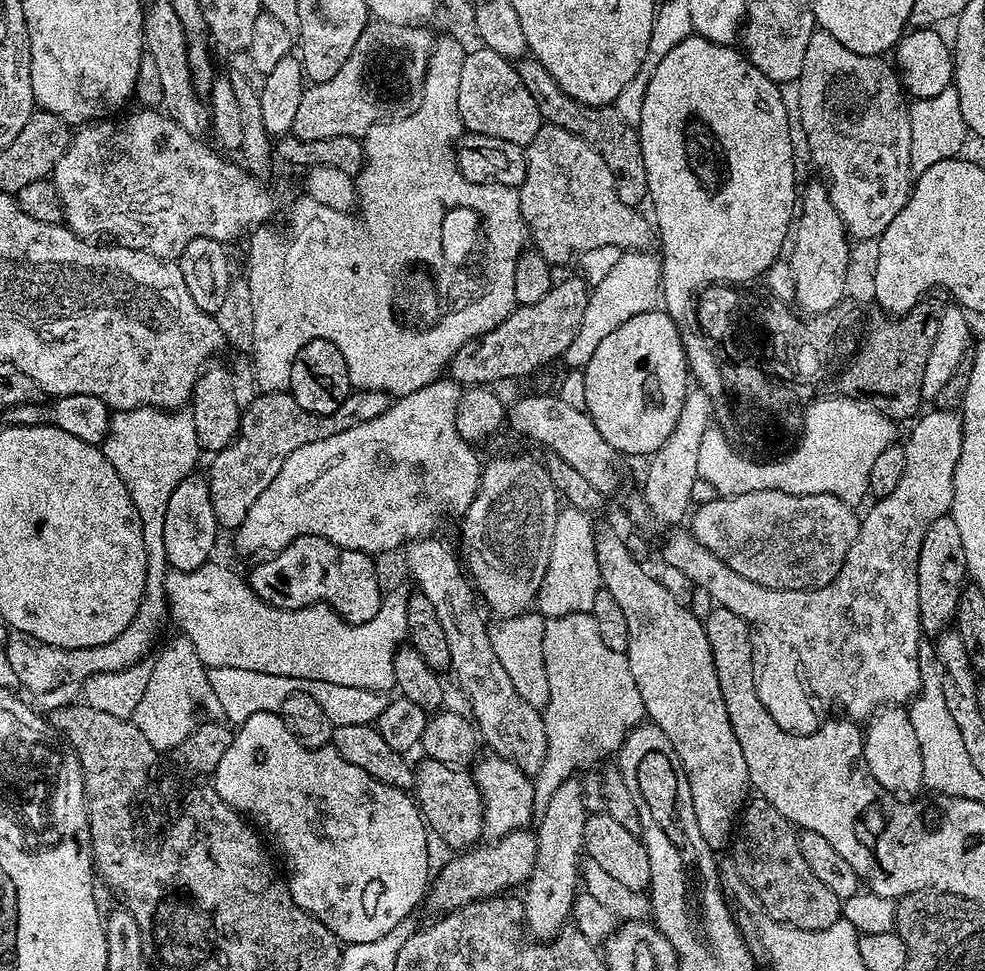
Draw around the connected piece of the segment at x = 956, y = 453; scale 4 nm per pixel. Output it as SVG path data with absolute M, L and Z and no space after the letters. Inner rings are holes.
M944 408L938 409L937 412L926 412L915 421L917 424L913 426L912 433L908 436L908 444L903 445L906 466L902 470L902 479L899 480L898 486L894 486L894 490L890 490L888 496L879 497L875 501L876 505L868 513L863 513L858 538L854 542L854 546L850 546L850 554L846 554L846 562L842 562L842 570L838 570L834 582L830 582L818 590L774 590L766 586L758 586L754 582L742 578L740 574L734 574L734 570L730 570L713 552L706 550L704 546L699 544L692 536L691 531L688 530L684 530L684 532L676 532L680 530L669 531L672 533L665 538L664 545L660 548L659 559L663 563L682 570L682 574L686 574L686 578L690 578L690 582L699 591L701 588L702 591L708 592L709 598L713 600L711 602L713 605L738 614L738 618L742 618L748 624L754 645L754 667L756 669L756 693L758 698L762 702L762 706L766 706L770 718L774 718L774 722L778 722L778 726L782 730L792 732L796 736L804 737L806 734L815 732L829 715L828 707L831 704L837 704L844 711L841 713L847 719L853 722L864 722L877 710L885 706L907 705L920 693L920 662L922 659L920 636L922 637L922 629L920 627L920 611L918 610L918 554L922 550L922 538L926 538L926 530L930 526L930 522L949 515L952 506L954 470L960 457L962 434L964 433L963 419L957 413L955 416L954 413L947 412Z

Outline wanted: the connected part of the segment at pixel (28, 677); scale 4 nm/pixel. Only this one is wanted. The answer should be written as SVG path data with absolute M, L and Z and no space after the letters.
M131 408L125 412L112 412L112 421L108 427L108 436L102 445L104 457L118 470L118 478L126 482L126 490L130 490L130 498L134 502L134 510L138 510L138 518L142 522L142 546L146 546L148 565L146 566L146 586L142 590L142 602L138 602L138 614L134 614L134 622L118 634L110 642L102 646L89 648L59 648L50 646L46 642L38 642L23 634L13 635L12 641L6 644L10 666L14 674L18 674L20 684L28 687L32 692L48 692L51 688L60 688L63 684L79 685L86 678L94 674L106 674L114 670L126 670L130 666L141 663L151 648L152 643L160 636L160 631L170 620L170 609L166 598L166 582L170 565L166 558L166 506L170 503L170 494L174 494L174 486L182 482L187 476L193 475L196 459L202 456L202 449L198 440L198 433L194 426L194 418L188 410L165 410L162 408Z

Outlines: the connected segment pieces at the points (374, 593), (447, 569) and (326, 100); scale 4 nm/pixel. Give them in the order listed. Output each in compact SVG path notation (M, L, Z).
M300 536L279 552L261 559L261 564L254 565L250 583L256 597L273 604L275 608L305 608L311 604L327 604L339 616L343 616L346 623L365 624L378 614L382 603L380 576L372 560L375 559L369 553L338 546L324 536Z
M421 537L418 540L409 541L403 549L404 562L407 570L414 578L415 587L425 594L426 598L433 603L437 611L438 622L445 631L446 642L449 643L451 658L451 673L455 674L459 684L462 686L470 702L471 717L477 726L479 737L491 747L495 755L502 757L518 765L527 774L535 774L541 765L546 754L546 732L543 724L541 711L528 702L522 700L516 692L510 677L503 671L503 668L494 654L490 638L487 634L487 623L483 621L476 608L476 592L471 581L465 574L459 557L454 556L435 537Z
M379 22L369 23L358 38L358 42L354 42L354 50L350 50L350 58L342 62L342 70L338 70L338 74L334 74L330 82L305 87L291 135L303 140L339 136L363 138L370 130L370 126L383 124L386 120L398 120L401 116L409 116L422 102L428 54L434 43L434 36L431 36L428 31L429 29L424 26L411 28Z

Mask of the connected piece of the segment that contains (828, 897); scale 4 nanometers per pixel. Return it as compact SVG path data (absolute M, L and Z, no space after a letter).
M753 795L745 803L739 817L738 827L730 840L732 848L732 864L736 867L735 875L756 896L756 903L762 909L763 915L769 920L777 920L798 930L826 930L826 926L834 926L834 922L841 919L842 901L836 897L834 890L826 890L818 878L814 878L814 870L806 866L806 860L802 858L802 850L796 841L798 832L793 824L785 816L778 814L766 798Z

